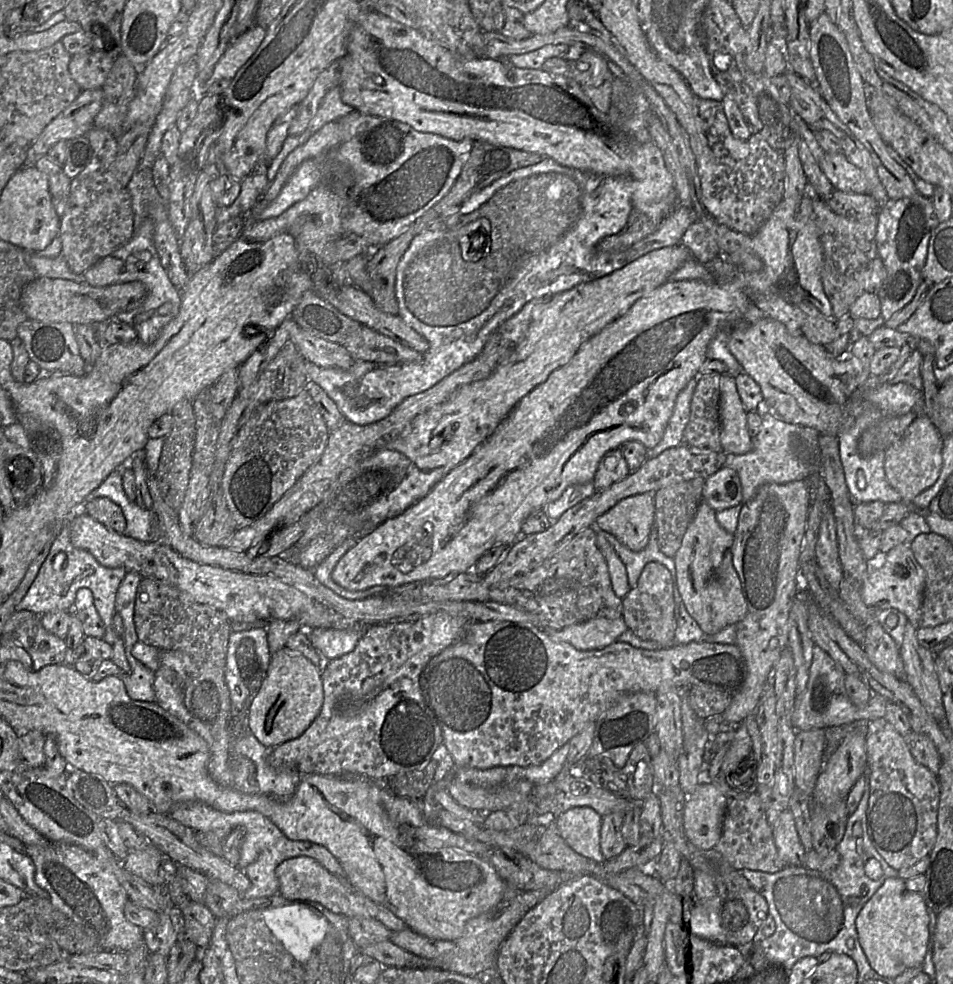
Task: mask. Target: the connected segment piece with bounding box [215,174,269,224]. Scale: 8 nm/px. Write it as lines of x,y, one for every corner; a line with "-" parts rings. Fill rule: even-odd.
250,174
242,179
240,183
241,191
232,205
217,205
215,219
218,224
237,216
247,215
260,199
269,184
269,180
265,175

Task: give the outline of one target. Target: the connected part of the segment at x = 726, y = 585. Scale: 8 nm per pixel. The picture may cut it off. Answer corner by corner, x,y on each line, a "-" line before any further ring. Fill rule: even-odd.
701,502
689,524
673,560
675,585
688,613
706,635
712,635
745,618
748,605
741,592
740,580
732,561
733,535
718,523
715,511

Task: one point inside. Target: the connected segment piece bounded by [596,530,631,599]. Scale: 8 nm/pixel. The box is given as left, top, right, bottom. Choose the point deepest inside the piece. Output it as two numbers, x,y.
619,579

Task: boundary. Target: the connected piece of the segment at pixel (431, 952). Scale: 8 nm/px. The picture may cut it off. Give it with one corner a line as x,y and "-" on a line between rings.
408,927
392,933
390,941
400,948
425,959
439,957
451,951
455,946
455,941
432,940

